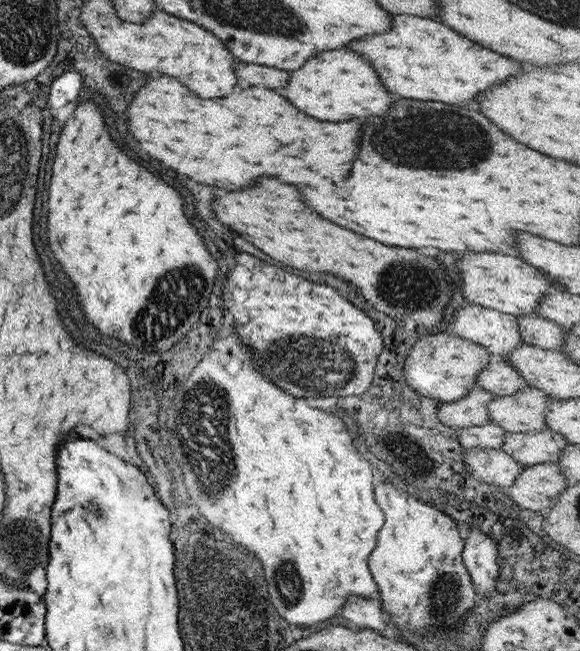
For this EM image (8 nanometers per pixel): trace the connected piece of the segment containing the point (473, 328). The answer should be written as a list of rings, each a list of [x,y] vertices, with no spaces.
[[[479,305],[457,309],[446,332],[474,342],[499,356],[506,356],[523,343],[518,317]]]

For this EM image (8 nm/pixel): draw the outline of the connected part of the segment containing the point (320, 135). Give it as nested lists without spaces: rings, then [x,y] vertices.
[[[173,78],[149,80],[139,90],[139,94],[135,94],[133,102],[127,108],[127,128],[131,136],[139,142],[139,150],[143,154],[159,160],[163,166],[175,170],[177,174],[189,176],[195,182],[219,186],[225,190],[241,190],[261,178],[273,176],[281,182],[301,188],[302,201],[305,201],[303,190],[319,186],[325,178],[341,180],[349,174],[357,160],[359,142],[357,122],[319,122],[289,106],[289,102],[285,102],[285,98],[281,98],[273,90],[261,86],[237,88],[225,98],[203,100],[191,90],[185,90],[185,86],[181,86],[179,82],[173,82]]]

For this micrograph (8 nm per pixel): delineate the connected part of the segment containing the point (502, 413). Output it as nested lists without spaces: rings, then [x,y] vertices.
[[[529,386],[515,394],[495,396],[488,404],[488,422],[500,426],[507,433],[542,431],[552,399],[542,390]]]

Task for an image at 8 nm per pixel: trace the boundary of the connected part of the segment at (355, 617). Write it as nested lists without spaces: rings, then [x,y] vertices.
[[[349,595],[345,597],[341,616],[351,620],[353,624],[361,629],[371,629],[383,635],[385,623],[381,621],[382,604],[374,599],[360,597],[359,595]]]

